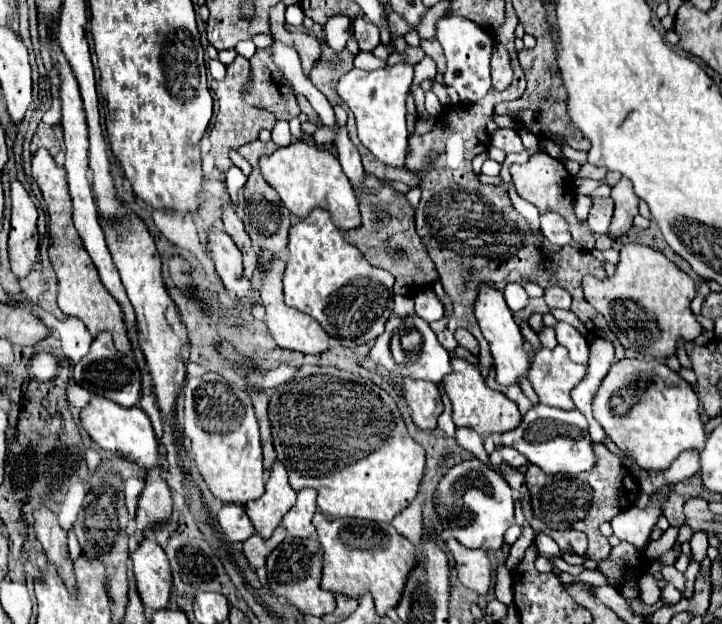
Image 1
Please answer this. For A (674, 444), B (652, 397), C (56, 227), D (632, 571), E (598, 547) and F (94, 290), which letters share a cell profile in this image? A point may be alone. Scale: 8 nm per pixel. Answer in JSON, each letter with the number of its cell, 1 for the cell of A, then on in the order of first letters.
{"A":1,"B":1,"C":2,"D":3,"E":4,"F":2}

